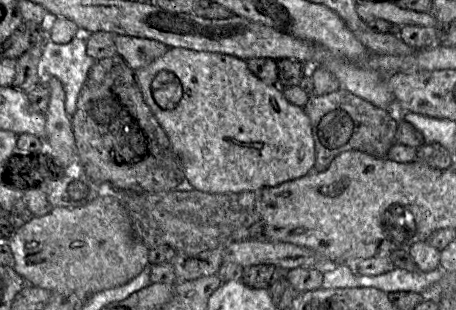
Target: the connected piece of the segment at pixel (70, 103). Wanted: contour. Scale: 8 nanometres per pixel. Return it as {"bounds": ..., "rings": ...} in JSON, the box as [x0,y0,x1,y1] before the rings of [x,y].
{"bounds":[39,33,96,116],"rings":[[[80,33],[67,44],[44,43],[39,68],[43,78],[58,78],[63,84],[65,111],[71,116],[76,111],[79,92],[96,60],[86,53],[86,35]]]}

